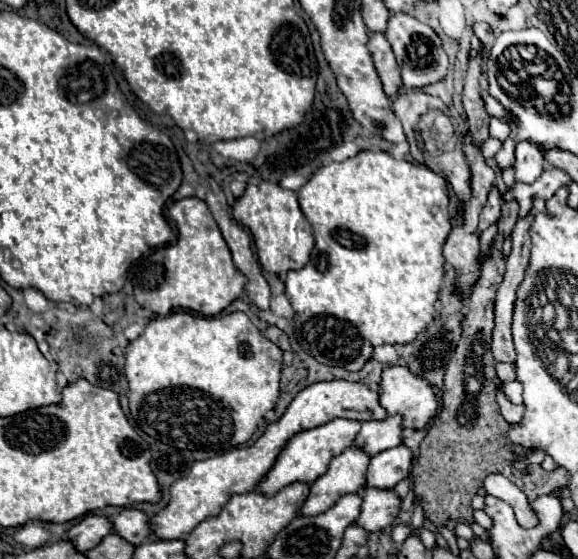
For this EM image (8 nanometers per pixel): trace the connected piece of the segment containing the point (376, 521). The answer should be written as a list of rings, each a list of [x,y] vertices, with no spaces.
[[[368,487],[362,493],[362,513],[356,519],[356,525],[364,527],[366,531],[382,531],[390,527],[400,513],[402,499],[394,489],[378,491],[376,487]]]

